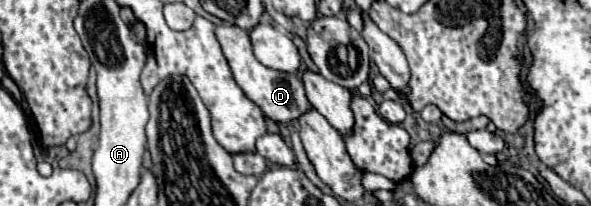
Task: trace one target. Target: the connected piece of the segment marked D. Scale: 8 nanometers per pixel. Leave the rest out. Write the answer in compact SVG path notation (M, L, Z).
M219 25L215 29L217 41L221 43L221 49L229 61L231 73L235 83L243 89L243 93L265 113L265 117L273 119L275 123L283 123L283 125L293 125L303 113L307 113L307 109L313 109L311 103L307 101L305 89L303 89L303 81L297 75L289 75L283 71L275 71L269 69L265 65L261 65L251 49L251 41L249 41L249 33L235 27L235 25Z

